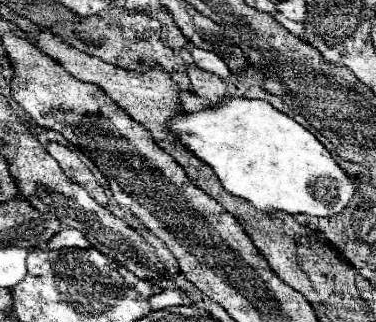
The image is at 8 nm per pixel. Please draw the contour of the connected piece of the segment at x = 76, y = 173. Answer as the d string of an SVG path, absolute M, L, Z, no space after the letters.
M49 142L45 148L59 162L59 166L67 174L67 178L81 184L101 206L107 204L107 196L103 192L103 188L99 186L99 182L95 180L93 172L81 162L81 158L73 150L69 150L67 146L63 146L59 142Z

